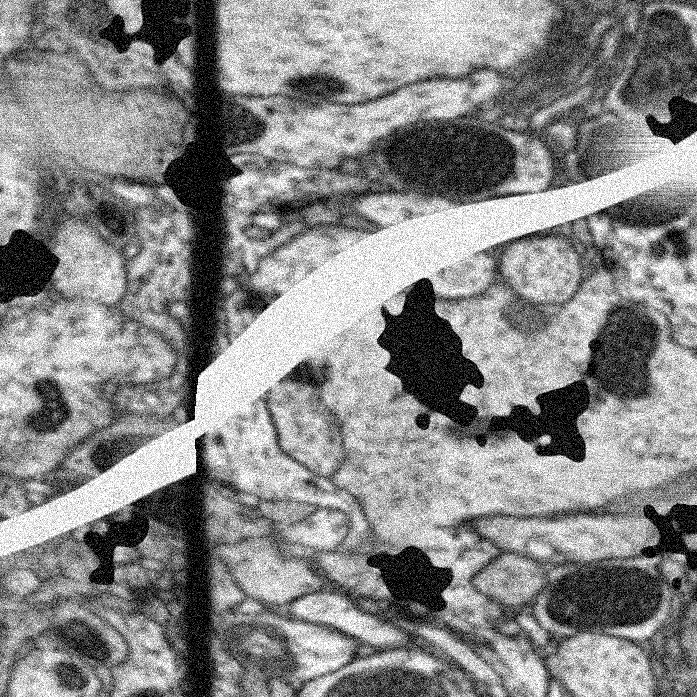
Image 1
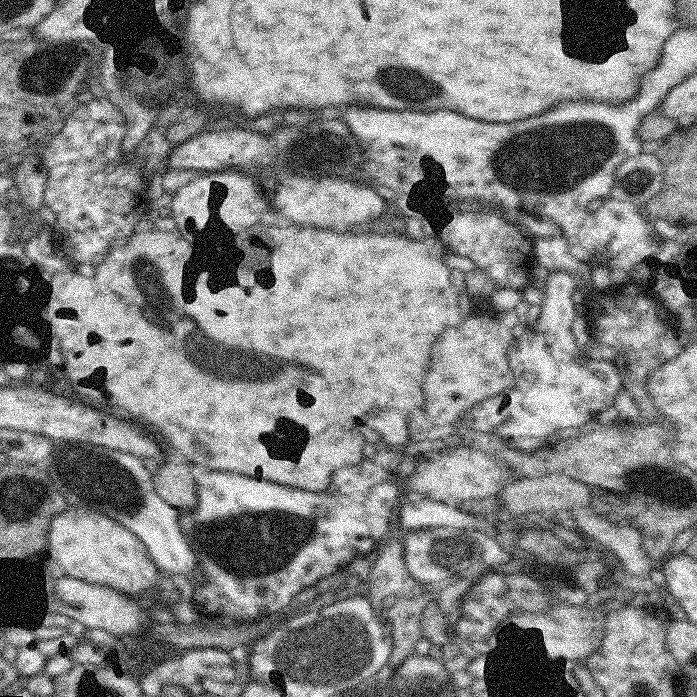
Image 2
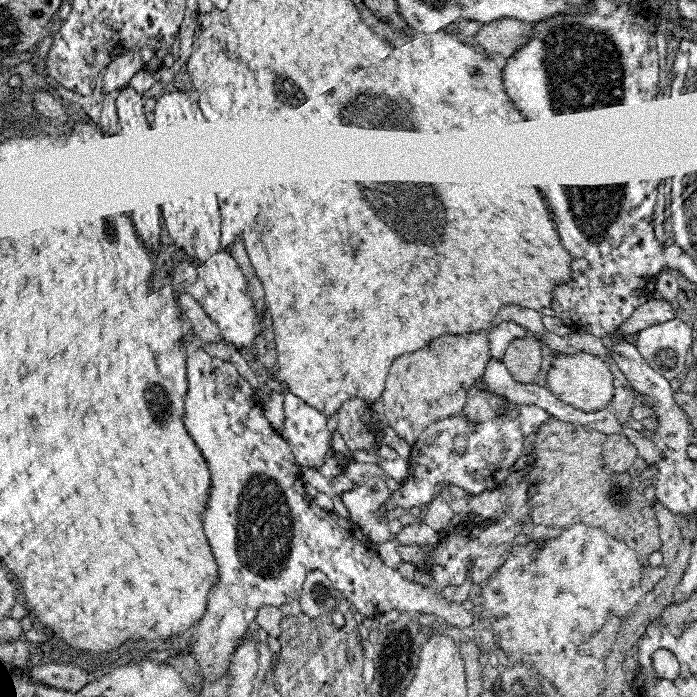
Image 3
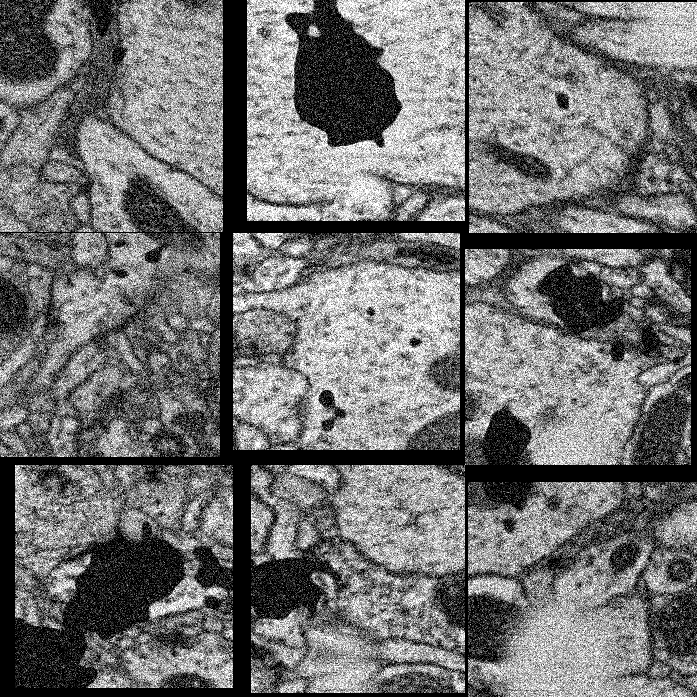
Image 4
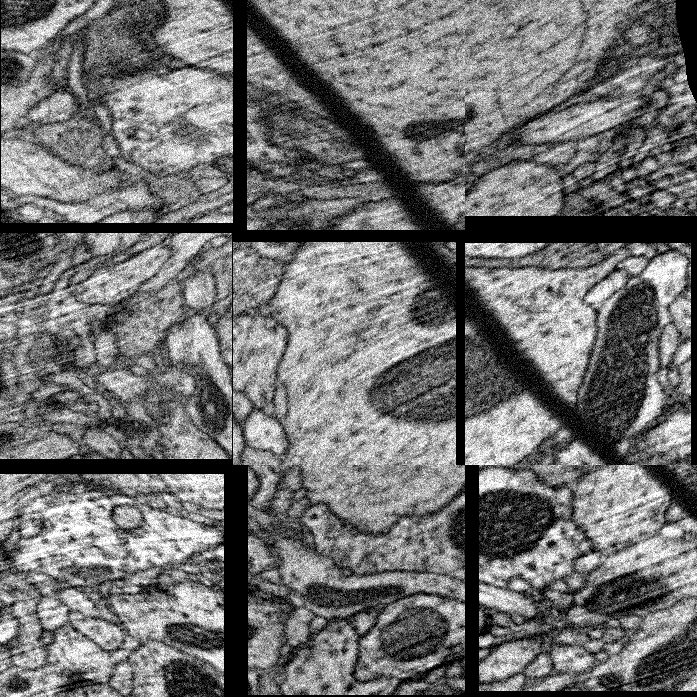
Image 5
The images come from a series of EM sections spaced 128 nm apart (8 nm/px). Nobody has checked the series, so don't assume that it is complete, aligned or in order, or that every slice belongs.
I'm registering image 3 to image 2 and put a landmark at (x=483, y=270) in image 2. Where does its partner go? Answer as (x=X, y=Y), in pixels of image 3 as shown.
(x=341, y=435)

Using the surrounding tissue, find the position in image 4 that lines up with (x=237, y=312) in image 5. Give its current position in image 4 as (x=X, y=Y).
(x=257, y=362)

